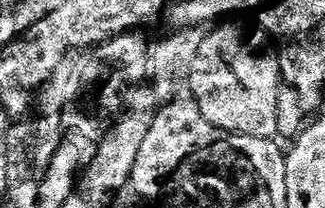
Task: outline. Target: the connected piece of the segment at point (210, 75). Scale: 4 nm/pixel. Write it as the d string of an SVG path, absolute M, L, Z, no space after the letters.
M224 19L213 24L206 39L202 39L194 55L194 63L190 63L187 92L198 103L198 111L202 111L202 115L206 115L214 127L222 127L238 135L275 138L280 58L263 29L255 24L239 25L232 20L236 19Z

